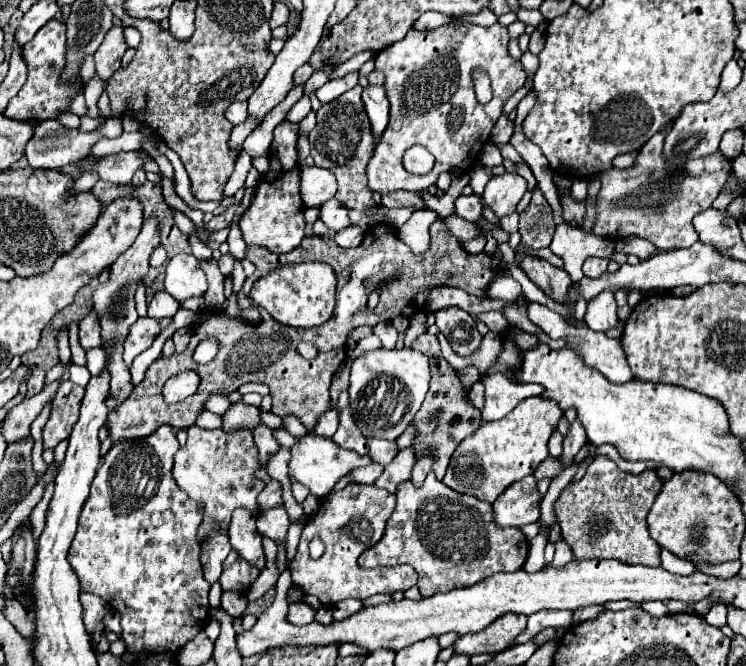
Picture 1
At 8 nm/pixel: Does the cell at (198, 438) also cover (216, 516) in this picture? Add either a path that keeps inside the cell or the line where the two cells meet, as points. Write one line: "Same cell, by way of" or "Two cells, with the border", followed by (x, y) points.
Same cell, by way of (199, 476)

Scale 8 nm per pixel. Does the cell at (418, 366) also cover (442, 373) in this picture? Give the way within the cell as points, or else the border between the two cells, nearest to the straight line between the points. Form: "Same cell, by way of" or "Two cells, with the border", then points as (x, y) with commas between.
Two cells, with the border (411, 348), (419, 350), (429, 357), (432, 373), (429, 392), (418, 414), (415, 415), (412, 426)

